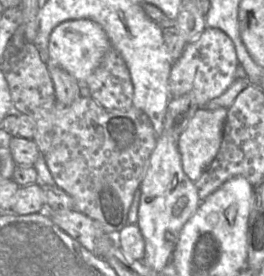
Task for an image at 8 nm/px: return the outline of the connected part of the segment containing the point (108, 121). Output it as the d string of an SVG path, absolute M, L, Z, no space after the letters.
M81 96L71 105L63 105L56 102L55 110L56 120L54 121L53 140L51 142L50 149L44 154L44 157L56 185L65 190L74 198L76 202L75 209L88 215L94 221L98 221L100 223L100 227L107 233L118 234L128 224L129 210L131 208L135 193L137 189L140 188L140 185L145 178L150 164L151 154L157 145L157 140L159 137L154 130L153 123L144 111L137 109L134 105L132 105L129 109L107 109L96 102L91 96Z

